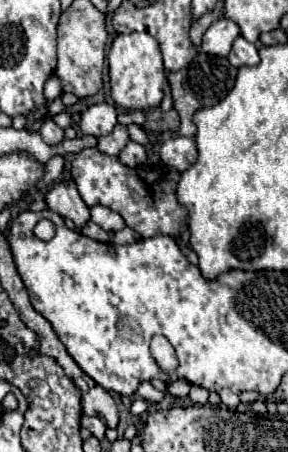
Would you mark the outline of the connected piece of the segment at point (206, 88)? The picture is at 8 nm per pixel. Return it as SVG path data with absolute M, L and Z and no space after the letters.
M202 51L184 69L180 69L176 73L168 73L174 109L180 115L180 129L178 129L180 137L194 137L196 129L194 129L194 123L192 123L192 115L202 107L210 107L210 105L216 105L218 101L222 101L228 95L228 91L234 87L236 73L238 73L238 69L232 67L226 57L208 55L208 53L202 53Z

